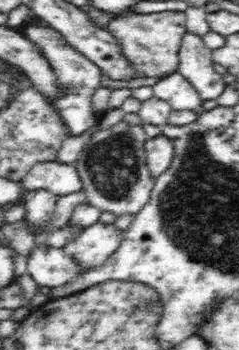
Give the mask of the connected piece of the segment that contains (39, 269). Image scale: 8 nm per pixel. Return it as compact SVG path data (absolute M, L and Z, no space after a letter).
M36 242L37 248L27 259L27 272L38 286L60 287L79 273L76 259L64 248L50 248Z

